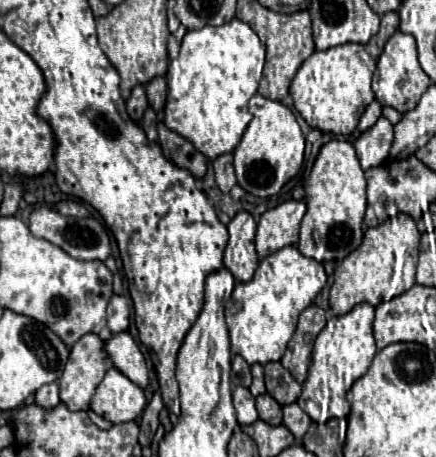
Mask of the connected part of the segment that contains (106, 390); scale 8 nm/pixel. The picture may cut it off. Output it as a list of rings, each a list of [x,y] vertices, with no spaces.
[[[109,368],[91,398],[91,408],[113,424],[137,420],[145,404],[147,400],[143,390],[127,376],[123,376],[117,368]]]

